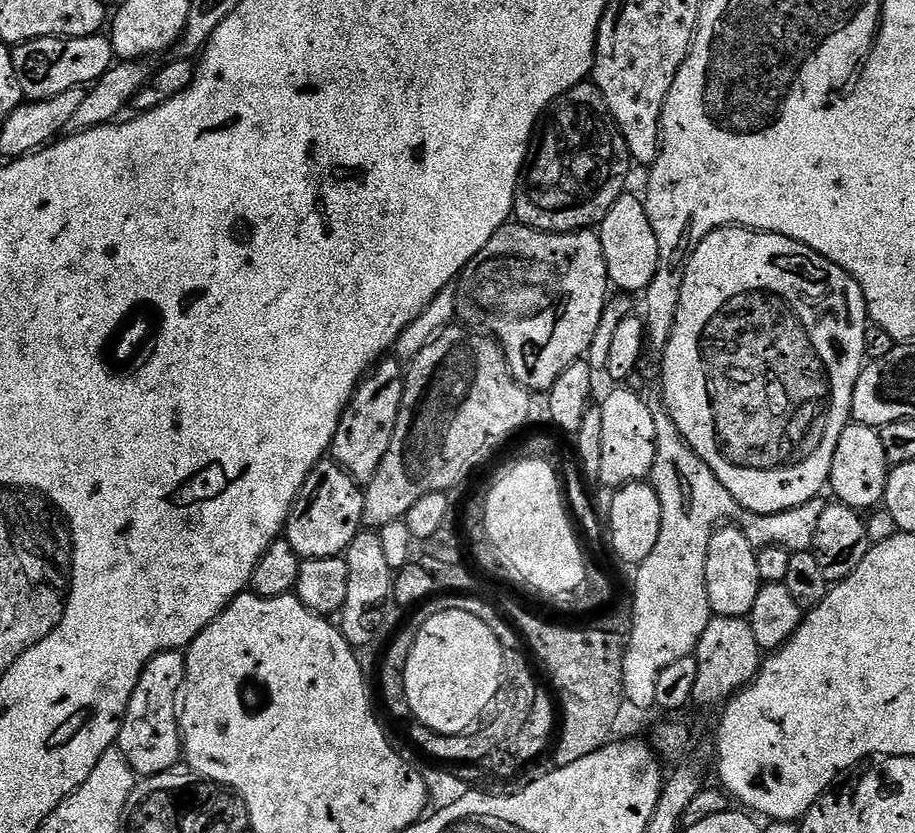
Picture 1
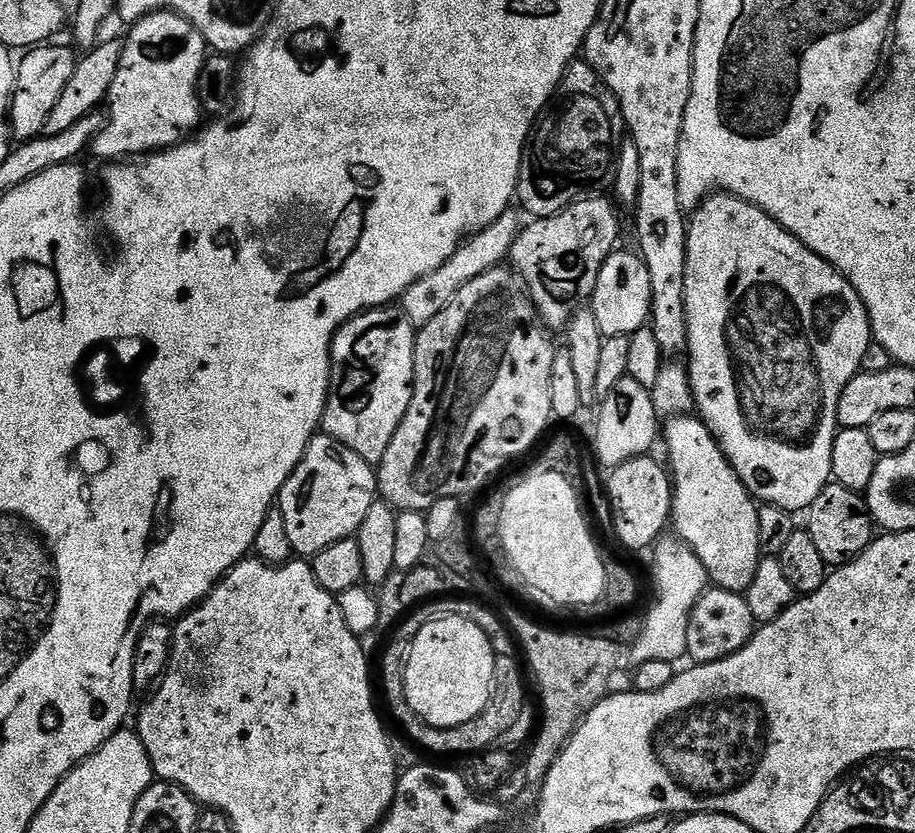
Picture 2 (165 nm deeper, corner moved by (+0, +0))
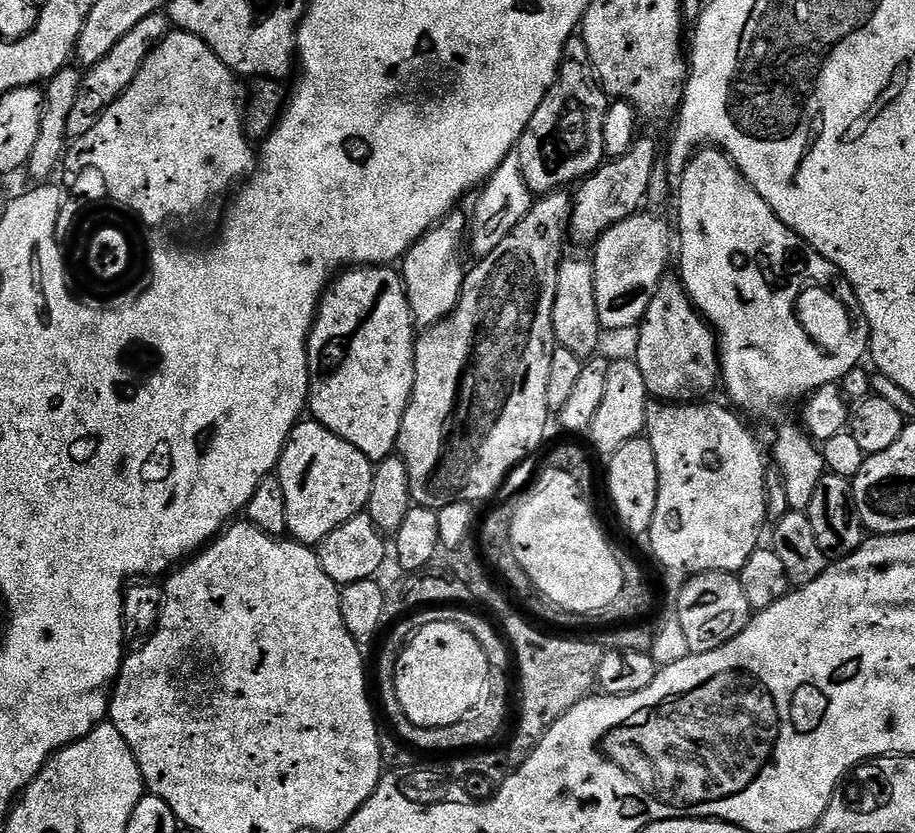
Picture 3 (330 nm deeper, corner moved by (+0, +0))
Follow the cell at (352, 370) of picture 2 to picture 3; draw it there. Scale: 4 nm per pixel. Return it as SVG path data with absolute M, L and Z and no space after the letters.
M352 266L341 271L331 281L330 287L325 291L319 308L316 309L316 320L312 323L312 332L308 335L308 403L311 419L317 424L326 426L338 438L350 442L366 458L373 462L379 462L396 452L398 434L402 430L402 418L406 414L406 406L412 397L414 390L414 378L416 377L416 341L418 328L412 318L412 307L408 301L408 293L404 290L404 281L399 271L395 272L392 266Z

